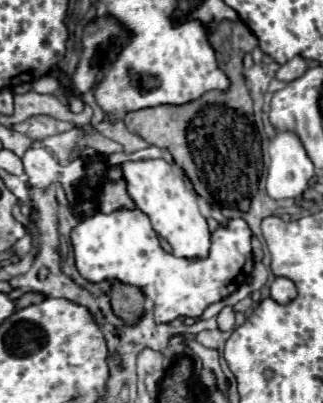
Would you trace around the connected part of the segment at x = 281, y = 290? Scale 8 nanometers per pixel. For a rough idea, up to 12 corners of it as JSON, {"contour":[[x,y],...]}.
{"contour":[[275,277],[271,297],[289,303],[297,295],[295,283],[287,277]]}

